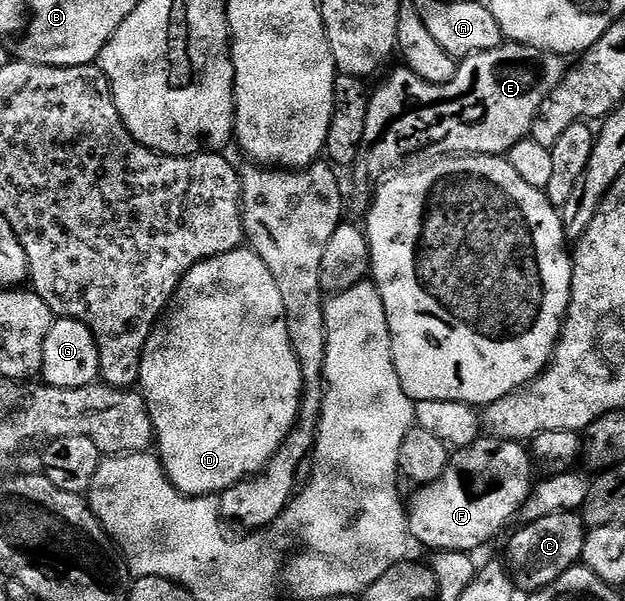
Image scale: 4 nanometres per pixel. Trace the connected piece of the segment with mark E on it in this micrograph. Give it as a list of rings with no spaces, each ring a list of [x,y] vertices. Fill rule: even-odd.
[[[504,41],[503,45],[480,54],[468,54],[458,63],[453,80],[445,84],[431,84],[421,80],[412,70],[395,70],[371,94],[369,112],[365,116],[363,149],[359,151],[358,170],[355,182],[367,186],[374,178],[390,175],[391,160],[403,162],[423,146],[423,137],[431,126],[431,142],[439,152],[456,154],[494,154],[507,156],[517,143],[531,132],[533,120],[539,114],[541,104],[561,84],[569,69],[564,55],[554,54],[529,44]]]

